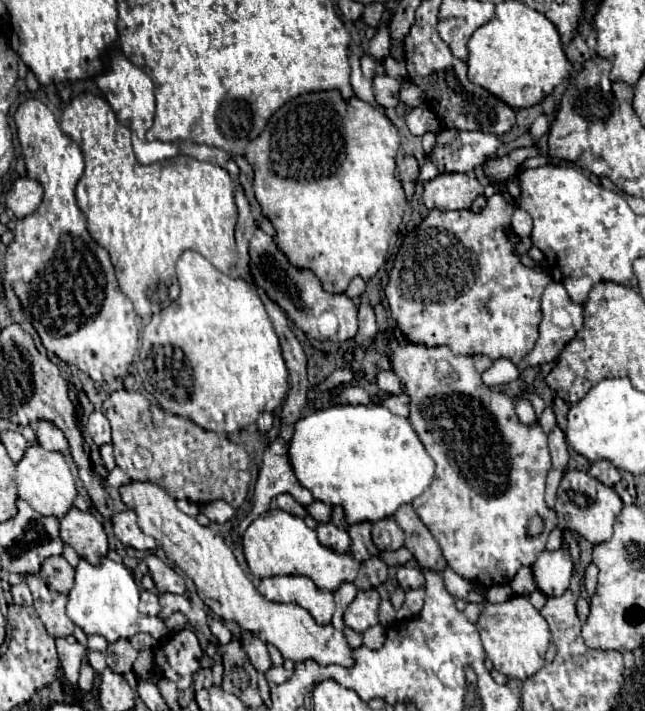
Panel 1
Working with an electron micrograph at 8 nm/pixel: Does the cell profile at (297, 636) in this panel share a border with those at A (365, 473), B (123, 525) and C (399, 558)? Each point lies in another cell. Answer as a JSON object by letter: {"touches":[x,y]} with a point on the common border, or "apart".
{"A":"apart","B":{"touches":[141,527]},"C":"apart"}

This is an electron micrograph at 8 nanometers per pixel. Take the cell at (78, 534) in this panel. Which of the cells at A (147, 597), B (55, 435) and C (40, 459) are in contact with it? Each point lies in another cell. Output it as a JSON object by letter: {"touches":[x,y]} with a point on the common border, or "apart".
{"A":"apart","B":"apart","C":{"touches":[66,512]}}

